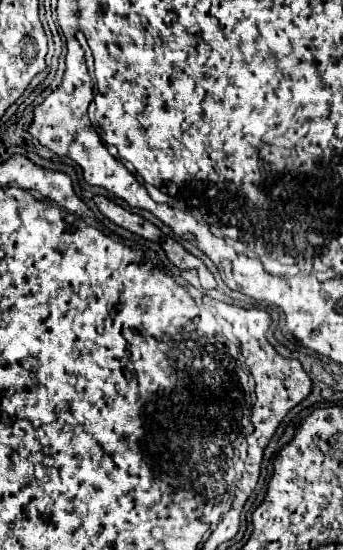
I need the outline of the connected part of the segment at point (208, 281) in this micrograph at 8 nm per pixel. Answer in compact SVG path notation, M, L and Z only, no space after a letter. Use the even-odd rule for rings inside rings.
M197 258L197 268L195 268L197 272L199 272L199 280L201 280L201 286L205 288L205 290L215 290L217 288L217 282L215 282L215 278L213 278L213 274L209 272L209 268Z

